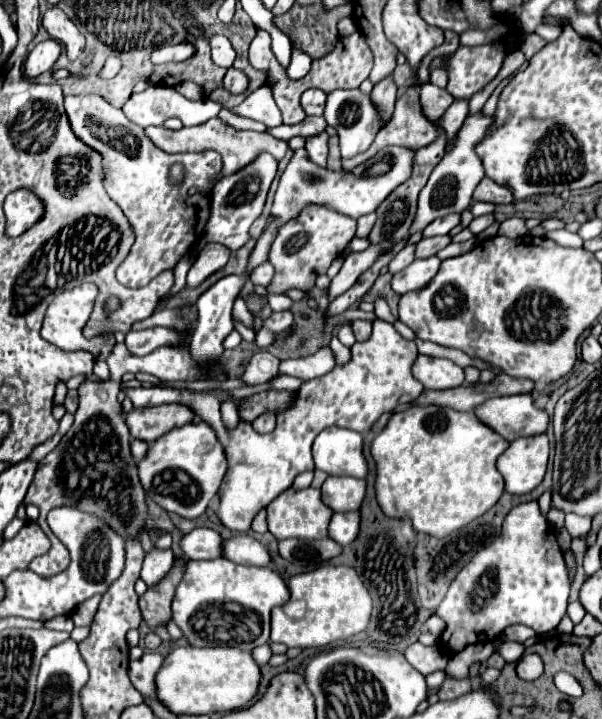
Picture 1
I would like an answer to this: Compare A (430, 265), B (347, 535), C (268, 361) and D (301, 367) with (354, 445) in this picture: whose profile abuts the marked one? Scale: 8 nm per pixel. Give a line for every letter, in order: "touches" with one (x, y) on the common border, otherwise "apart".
A: apart
B: apart
C: apart
D: apart

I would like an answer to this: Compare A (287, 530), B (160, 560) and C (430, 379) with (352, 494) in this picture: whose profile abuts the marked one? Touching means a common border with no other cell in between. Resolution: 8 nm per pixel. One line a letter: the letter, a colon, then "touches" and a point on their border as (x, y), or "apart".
A: touches (324, 502)
B: apart
C: apart

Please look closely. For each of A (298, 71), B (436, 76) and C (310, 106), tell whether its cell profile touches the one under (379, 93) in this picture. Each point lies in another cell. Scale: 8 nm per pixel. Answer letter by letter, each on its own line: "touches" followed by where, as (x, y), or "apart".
A: apart
B: apart
C: apart

